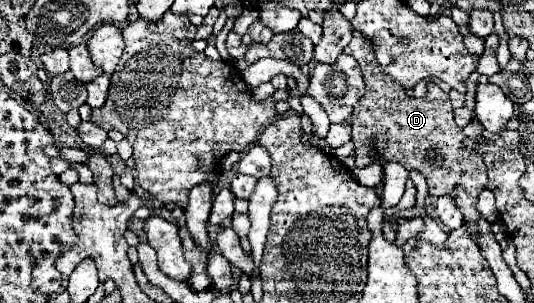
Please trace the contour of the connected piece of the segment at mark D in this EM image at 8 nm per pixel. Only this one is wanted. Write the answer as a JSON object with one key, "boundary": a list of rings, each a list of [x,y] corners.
{"boundary":[[[354,31],[354,37],[346,45],[344,53],[352,55],[358,61],[366,83],[366,93],[350,115],[350,141],[354,143],[356,167],[368,167],[372,163],[384,165],[388,161],[394,161],[404,165],[408,171],[420,171],[426,177],[430,195],[440,197],[444,193],[452,193],[452,197],[456,197],[456,205],[460,205],[464,221],[470,225],[468,231],[472,231],[476,239],[476,197],[486,187],[486,165],[480,153],[464,149],[464,133],[454,123],[448,93],[430,83],[428,95],[424,99],[408,97],[404,89],[396,81],[392,81],[392,77],[378,69],[372,43],[368,43],[362,33]]]}

